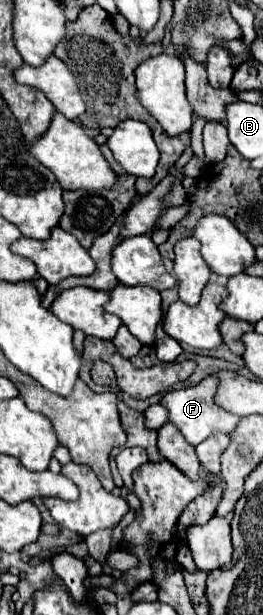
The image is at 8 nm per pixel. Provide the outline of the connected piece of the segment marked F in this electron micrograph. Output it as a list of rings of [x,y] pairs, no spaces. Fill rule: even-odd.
[[[213,373],[213,375],[207,375],[201,383],[197,385],[191,385],[191,387],[185,387],[185,389],[175,389],[175,391],[169,391],[161,403],[167,407],[169,411],[169,421],[173,425],[177,425],[177,429],[183,433],[183,437],[187,439],[189,445],[199,445],[201,441],[205,441],[209,435],[213,433],[225,433],[225,435],[231,435],[235,425],[239,423],[239,417],[235,417],[233,413],[227,413],[225,409],[221,409],[219,405],[215,405],[215,391],[217,391],[217,385],[219,385],[219,377]]]

